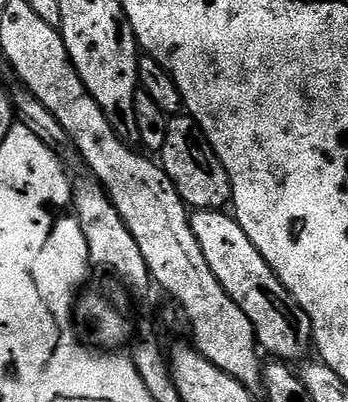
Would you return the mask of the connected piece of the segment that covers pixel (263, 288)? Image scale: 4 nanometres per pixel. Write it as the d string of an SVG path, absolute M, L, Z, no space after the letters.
M200 209L191 213L191 226L197 243L201 243L201 251L205 251L205 259L209 259L209 267L213 267L213 275L217 275L233 303L249 315L262 352L272 353L271 357L280 362L306 362L307 348L310 350L313 345L309 315L305 315L293 295L279 282L277 274L265 263L257 247L253 247L249 235L245 235L234 216L227 211Z

